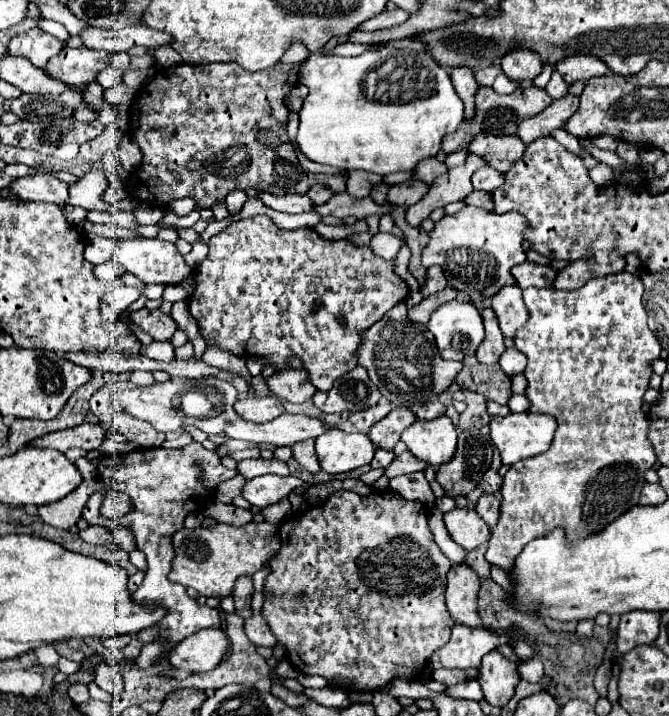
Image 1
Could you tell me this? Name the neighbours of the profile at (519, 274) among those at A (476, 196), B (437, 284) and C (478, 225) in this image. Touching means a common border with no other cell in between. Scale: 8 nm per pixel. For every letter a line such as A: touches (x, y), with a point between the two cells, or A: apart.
A: apart
B: apart
C: touches (512, 268)

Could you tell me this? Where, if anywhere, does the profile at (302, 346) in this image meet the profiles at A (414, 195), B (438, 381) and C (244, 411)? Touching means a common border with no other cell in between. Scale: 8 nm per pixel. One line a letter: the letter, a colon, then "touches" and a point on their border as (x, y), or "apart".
A: apart
B: touches (369, 327)
C: apart

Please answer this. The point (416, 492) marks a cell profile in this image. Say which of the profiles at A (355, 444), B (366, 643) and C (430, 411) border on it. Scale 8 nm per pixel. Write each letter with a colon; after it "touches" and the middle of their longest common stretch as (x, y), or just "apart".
A: apart
B: touches (406, 498)
C: apart

